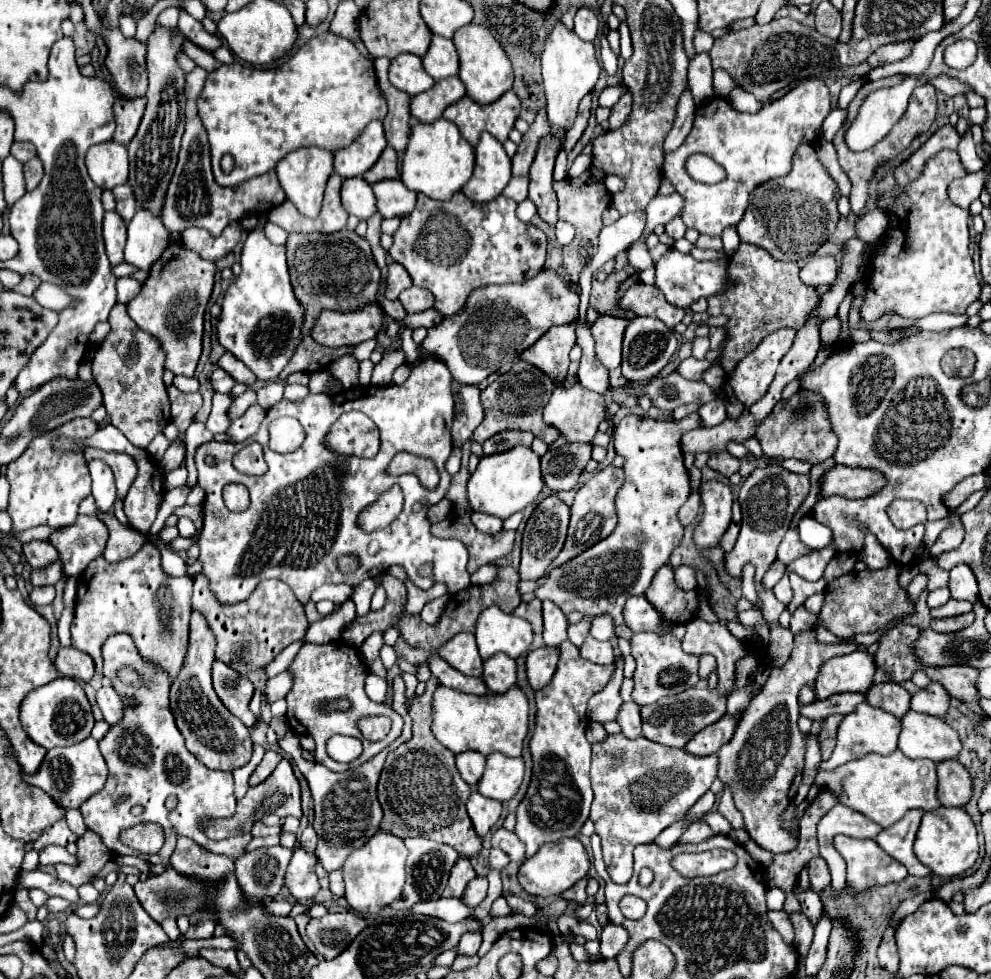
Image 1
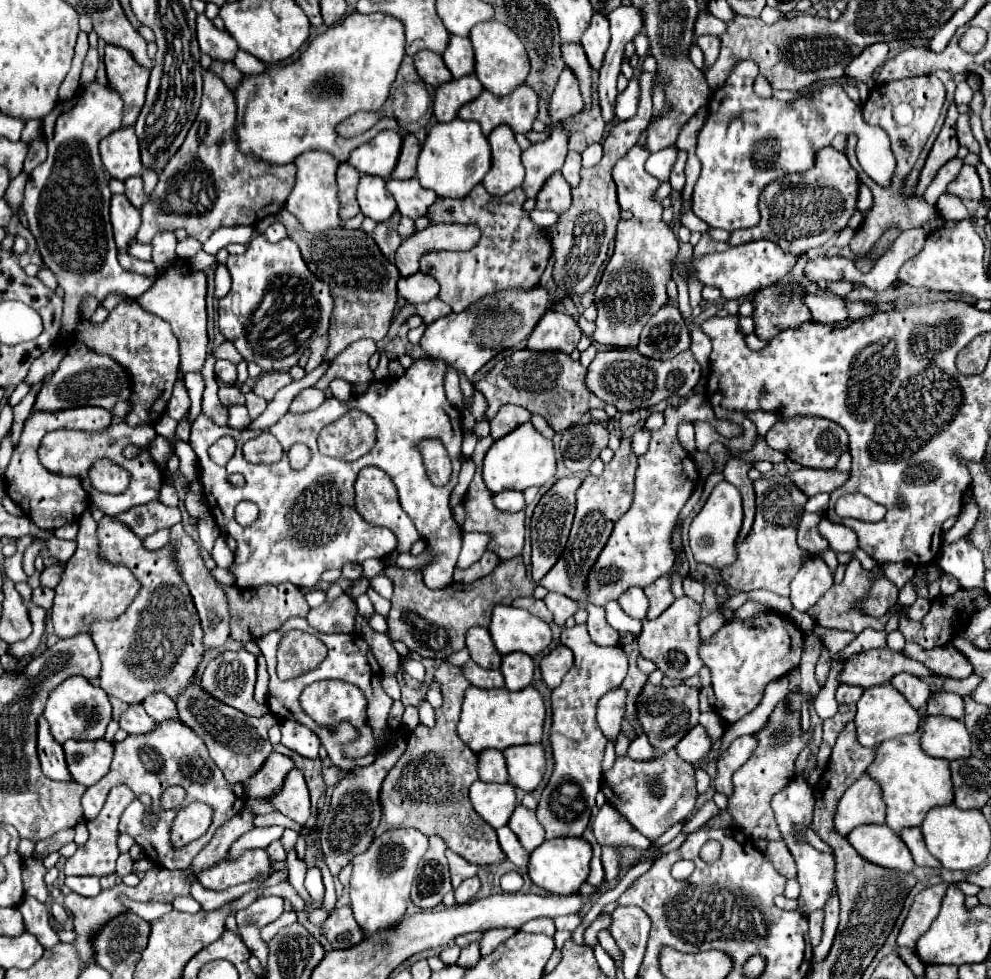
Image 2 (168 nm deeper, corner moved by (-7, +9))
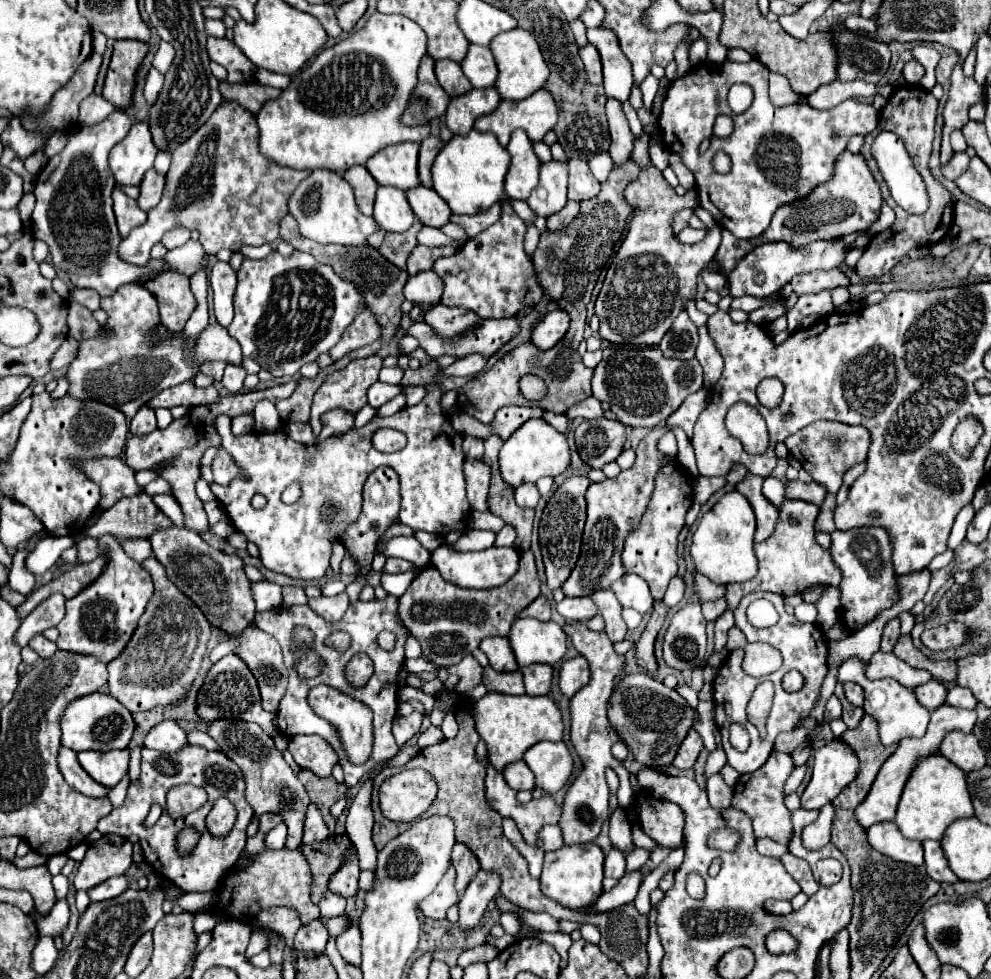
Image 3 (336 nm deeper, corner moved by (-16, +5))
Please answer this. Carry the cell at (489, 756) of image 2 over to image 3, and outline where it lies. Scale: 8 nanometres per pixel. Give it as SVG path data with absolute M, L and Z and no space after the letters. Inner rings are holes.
M518 761L518 763L512 763L504 769L504 779L508 781L508 785L516 791L530 791L536 787L536 781L534 781L534 773L530 771L530 767L524 763L524 761Z

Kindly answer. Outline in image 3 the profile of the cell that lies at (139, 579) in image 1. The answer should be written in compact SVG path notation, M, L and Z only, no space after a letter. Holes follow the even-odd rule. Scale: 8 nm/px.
M146 559L142 567L152 575L156 591L124 653L108 665L110 695L130 713L176 703L194 681L210 639L210 623L204 613L182 591L178 591L178 587L166 577L164 567L156 559Z

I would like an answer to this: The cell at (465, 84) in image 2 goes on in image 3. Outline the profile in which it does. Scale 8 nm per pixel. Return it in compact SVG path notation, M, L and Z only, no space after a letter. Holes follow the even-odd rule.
M494 87L472 89L464 95L452 97L446 111L446 125L454 135L466 135L472 131L474 121L496 111L500 101L502 97Z

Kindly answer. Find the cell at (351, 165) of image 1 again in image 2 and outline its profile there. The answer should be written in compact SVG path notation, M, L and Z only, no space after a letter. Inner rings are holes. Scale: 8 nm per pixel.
M381 131L369 143L351 151L349 165L363 175L379 175L387 179L397 163L401 149L401 135L397 131Z

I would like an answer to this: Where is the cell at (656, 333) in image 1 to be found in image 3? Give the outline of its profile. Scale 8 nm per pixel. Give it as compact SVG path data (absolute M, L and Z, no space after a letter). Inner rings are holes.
M682 311L670 331L664 335L660 349L664 353L664 357L674 357L674 359L692 359L696 353L696 345L698 345L698 329L696 325L690 321L688 313Z

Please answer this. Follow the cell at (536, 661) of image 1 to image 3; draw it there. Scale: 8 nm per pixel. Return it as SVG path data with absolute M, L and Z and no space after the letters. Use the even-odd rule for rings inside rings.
M574 657L564 661L560 669L560 689L566 697L574 697L590 681L588 661L584 657Z

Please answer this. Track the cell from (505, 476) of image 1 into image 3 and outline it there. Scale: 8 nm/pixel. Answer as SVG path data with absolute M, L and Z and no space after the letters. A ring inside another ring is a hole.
M544 419L526 421L500 449L500 475L512 487L518 487L522 483L536 483L540 477L546 475L562 475L568 465L570 449L566 437L558 433L552 425L548 425Z

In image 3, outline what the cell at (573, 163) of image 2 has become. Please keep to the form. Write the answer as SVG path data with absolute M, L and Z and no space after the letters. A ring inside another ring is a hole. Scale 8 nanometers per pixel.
M570 159L568 163L568 199L584 201L600 193L600 183L590 173L590 167L582 159Z

